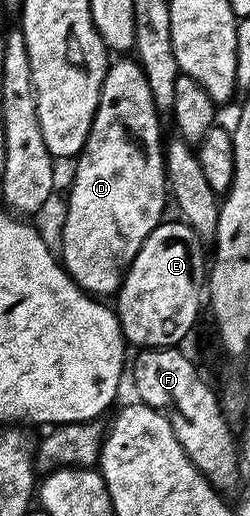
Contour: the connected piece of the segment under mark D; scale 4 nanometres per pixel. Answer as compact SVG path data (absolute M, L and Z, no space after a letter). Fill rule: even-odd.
M134 59L111 60L100 87L100 99L85 150L76 158L78 166L74 169L74 182L66 201L66 218L62 221L62 253L60 249L62 268L84 292L99 299L106 299L109 293L110 296L117 294L132 259L136 259L136 251L144 247L144 239L162 224L166 205L168 209L164 136L158 117L160 110L152 99L152 87L148 87L142 66Z

